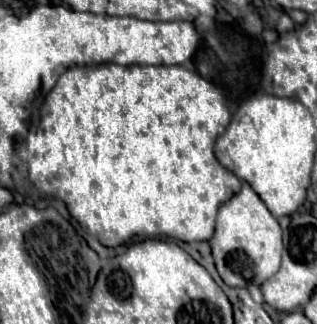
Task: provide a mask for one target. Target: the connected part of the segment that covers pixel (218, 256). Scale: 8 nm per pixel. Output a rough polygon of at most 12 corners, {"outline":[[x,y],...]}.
{"outline":[[244,181],[220,207],[212,257],[230,287],[276,273],[282,229]]}

